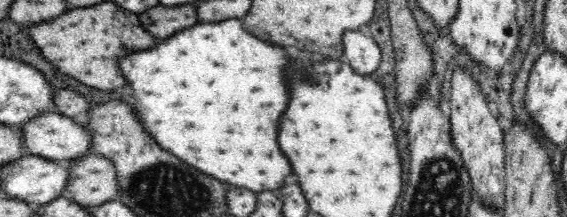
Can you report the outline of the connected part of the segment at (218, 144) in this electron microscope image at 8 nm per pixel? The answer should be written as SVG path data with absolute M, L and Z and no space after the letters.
M239 19L217 23L201 21L186 29L151 51L139 51L121 59L121 71L133 89L133 105L145 129L163 149L199 171L231 183L230 186L255 193L281 190L285 179L293 175L293 169L277 143L279 119L289 103L289 89L285 85L289 55L279 45L261 41L247 33Z

